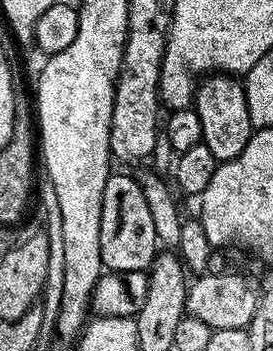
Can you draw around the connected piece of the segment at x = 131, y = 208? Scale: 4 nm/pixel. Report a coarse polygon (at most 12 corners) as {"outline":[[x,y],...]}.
{"outline":[[107,178],[99,249],[111,273],[148,270],[143,189]]}

